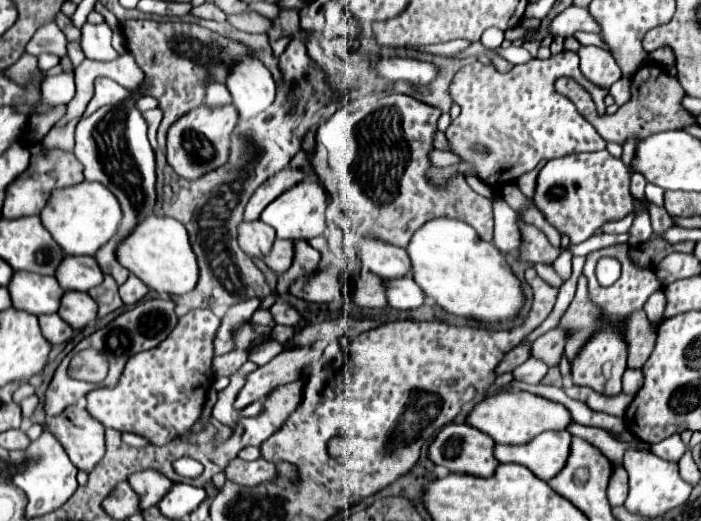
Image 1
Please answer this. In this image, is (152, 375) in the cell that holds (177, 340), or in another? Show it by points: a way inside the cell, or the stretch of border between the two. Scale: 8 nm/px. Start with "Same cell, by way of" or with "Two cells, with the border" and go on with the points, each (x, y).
Same cell, by way of (180, 357)

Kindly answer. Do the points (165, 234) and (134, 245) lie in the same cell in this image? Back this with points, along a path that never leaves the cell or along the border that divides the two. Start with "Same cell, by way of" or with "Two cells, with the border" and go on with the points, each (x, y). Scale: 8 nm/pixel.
Same cell, by way of (150, 236)

